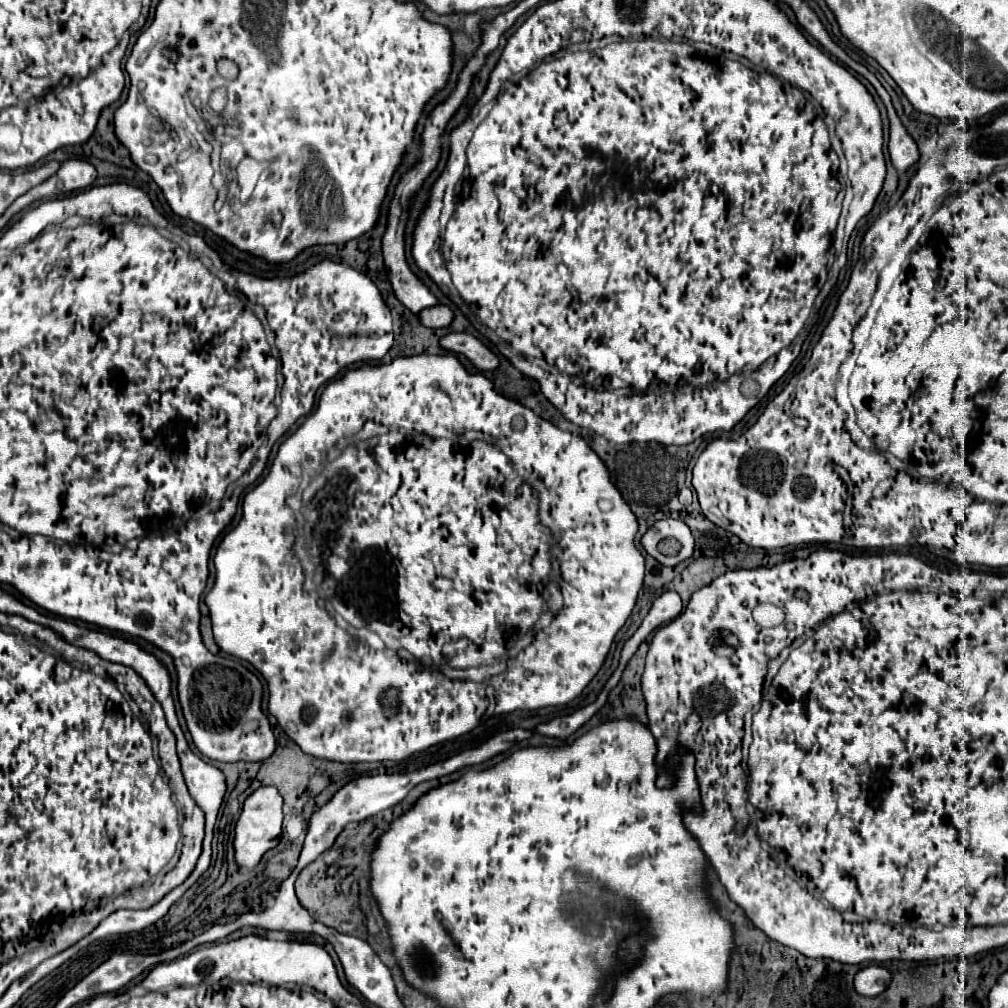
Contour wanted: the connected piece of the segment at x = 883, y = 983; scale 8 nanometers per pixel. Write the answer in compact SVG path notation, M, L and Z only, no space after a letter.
M868 965L854 975L854 989L858 995L876 997L890 983L890 973L880 965Z

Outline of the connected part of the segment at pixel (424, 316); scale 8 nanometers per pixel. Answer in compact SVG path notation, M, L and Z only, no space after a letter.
M434 305L434 307L428 307L428 309L422 309L418 313L418 319L424 327L430 327L430 329L440 329L440 327L448 327L452 323L452 311L450 307L446 305Z

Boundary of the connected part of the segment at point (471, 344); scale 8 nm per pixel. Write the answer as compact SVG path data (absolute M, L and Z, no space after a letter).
M448 333L440 337L440 347L444 351L464 355L476 369L480 371L490 371L498 367L498 357L474 335L468 333Z

